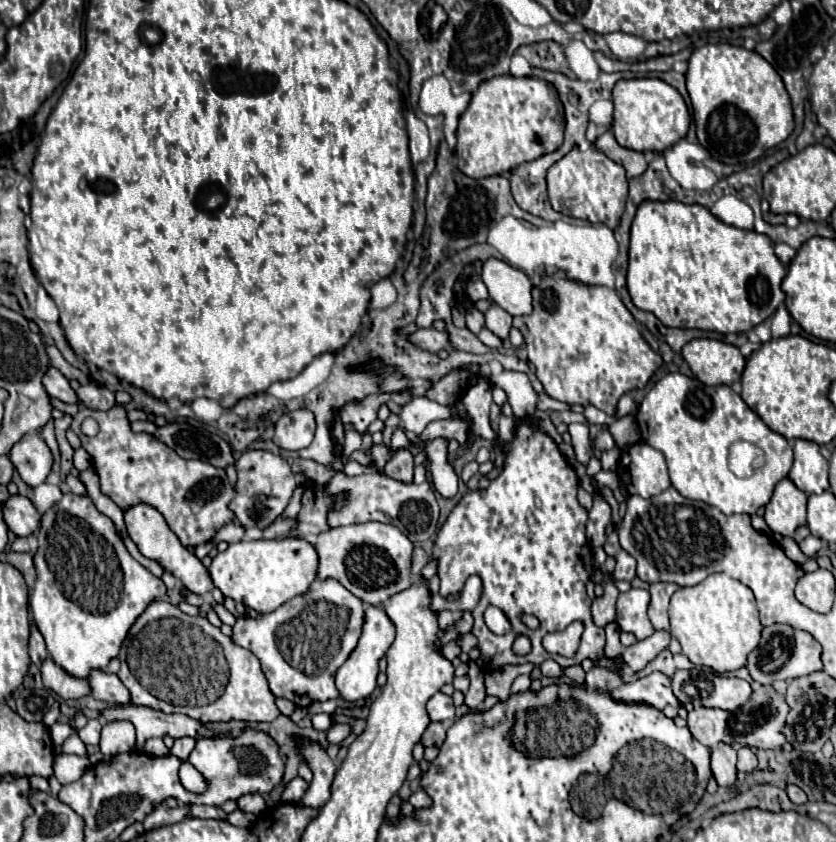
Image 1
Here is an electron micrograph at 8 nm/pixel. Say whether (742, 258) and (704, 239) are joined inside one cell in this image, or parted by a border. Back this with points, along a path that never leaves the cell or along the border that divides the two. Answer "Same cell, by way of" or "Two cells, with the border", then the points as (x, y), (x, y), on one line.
Same cell, by way of (722, 249)

